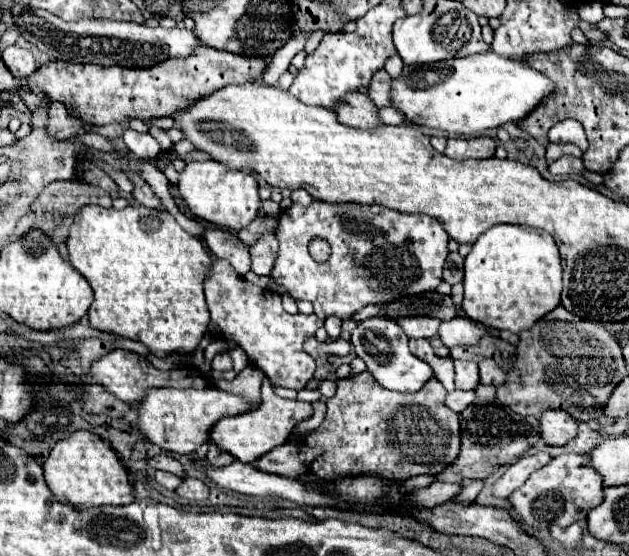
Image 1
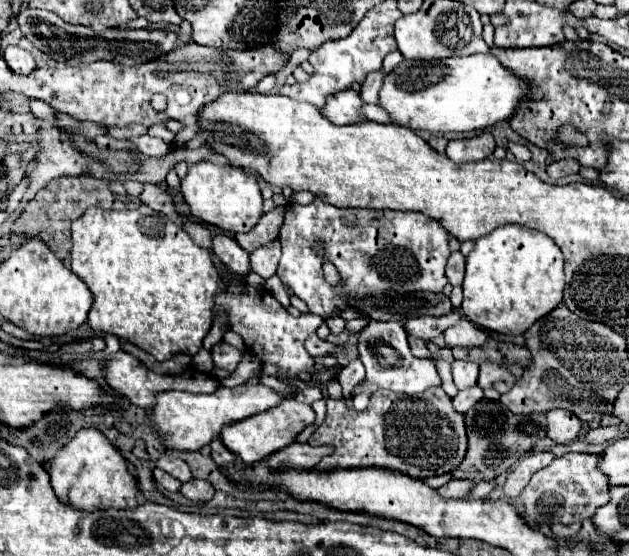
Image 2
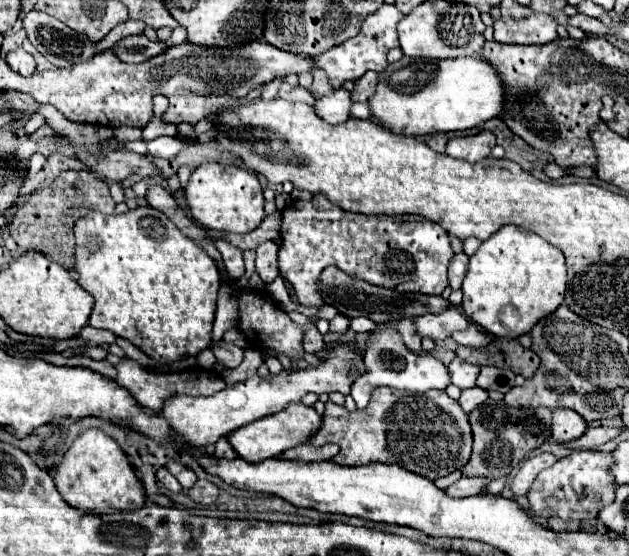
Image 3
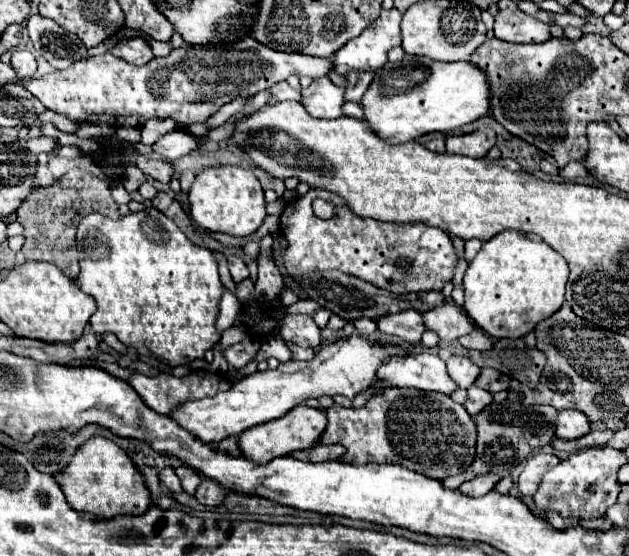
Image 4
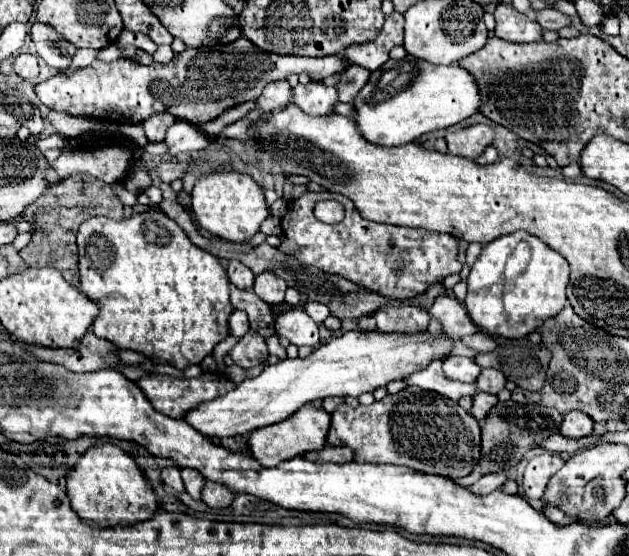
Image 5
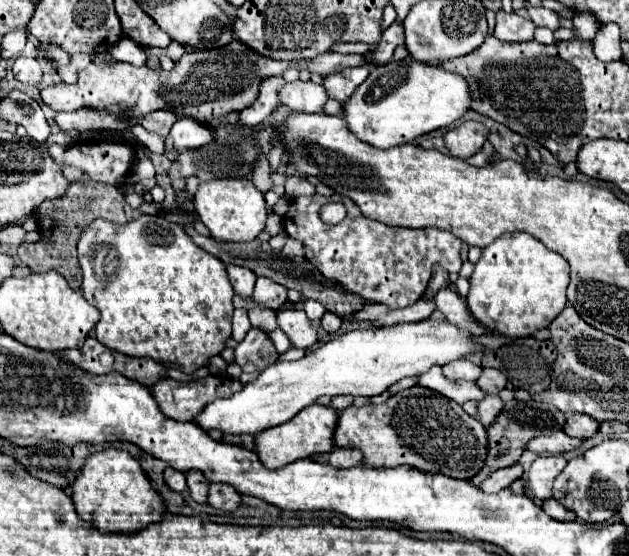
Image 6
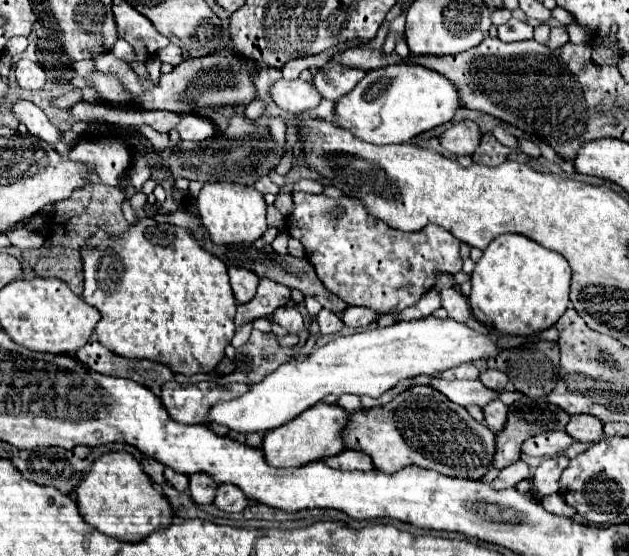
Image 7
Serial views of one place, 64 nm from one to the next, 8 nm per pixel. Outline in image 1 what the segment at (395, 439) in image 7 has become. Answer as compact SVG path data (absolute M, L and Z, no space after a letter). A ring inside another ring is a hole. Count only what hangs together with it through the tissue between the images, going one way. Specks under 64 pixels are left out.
M368 372L354 380L340 380L336 394L326 400L328 412L322 426L306 436L308 446L320 446L324 450L324 454L312 462L310 472L324 480L338 480L346 474L374 474L388 480L404 480L418 474L440 474L460 452L460 418L444 404L444 398L446 390L438 380L430 380L414 394L386 390L378 386Z

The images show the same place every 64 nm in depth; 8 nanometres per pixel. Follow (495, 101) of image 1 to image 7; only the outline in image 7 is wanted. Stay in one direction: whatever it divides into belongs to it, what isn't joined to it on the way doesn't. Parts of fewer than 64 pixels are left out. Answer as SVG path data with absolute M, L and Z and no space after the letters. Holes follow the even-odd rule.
M402 62L366 72L364 80L344 100L334 102L334 122L364 142L406 144L420 132L450 122L456 108L460 108L460 102L450 80L424 66Z

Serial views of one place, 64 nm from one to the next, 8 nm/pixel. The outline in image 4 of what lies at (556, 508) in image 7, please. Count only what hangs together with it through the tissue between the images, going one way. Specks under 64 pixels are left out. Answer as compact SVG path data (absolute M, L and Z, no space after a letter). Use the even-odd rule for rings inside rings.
M552 510L544 512L544 516L546 516L546 520L548 520L556 530L564 530L564 528L570 528L570 526L576 526L576 524L578 524L576 518L562 518L558 512L552 512Z

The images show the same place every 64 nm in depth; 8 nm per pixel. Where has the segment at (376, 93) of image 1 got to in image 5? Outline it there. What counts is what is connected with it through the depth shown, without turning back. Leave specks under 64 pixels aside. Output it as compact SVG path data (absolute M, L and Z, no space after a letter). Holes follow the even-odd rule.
M350 66L340 74L340 80L336 82L336 90L340 92L340 102L352 102L358 90L368 82L370 72L366 68Z

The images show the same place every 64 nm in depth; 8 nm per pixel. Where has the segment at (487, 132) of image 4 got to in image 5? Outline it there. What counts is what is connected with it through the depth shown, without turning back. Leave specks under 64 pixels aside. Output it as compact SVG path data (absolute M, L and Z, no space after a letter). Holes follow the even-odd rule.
M474 124L456 132L446 134L448 152L464 158L478 158L488 144L494 140L494 130L488 124Z

